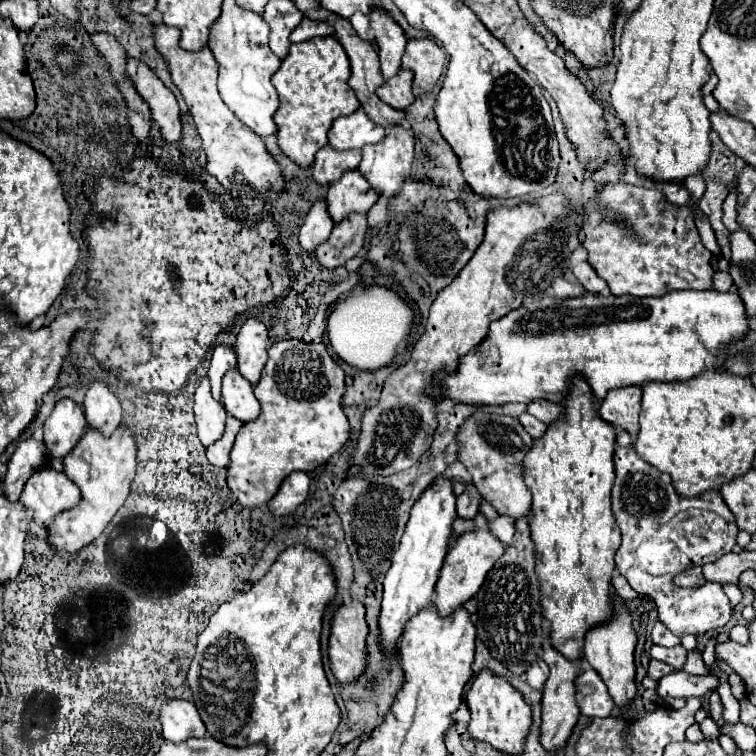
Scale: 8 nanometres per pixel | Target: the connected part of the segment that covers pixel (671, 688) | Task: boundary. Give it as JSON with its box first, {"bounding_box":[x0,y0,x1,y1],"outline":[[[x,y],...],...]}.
{"bounding_box":[656,671,718,701],"outline":[[[676,671],[660,679],[656,693],[666,701],[668,697],[702,697],[706,691],[712,691],[718,687],[718,677],[716,675],[706,675],[706,677],[696,677],[688,675],[686,671]]]}

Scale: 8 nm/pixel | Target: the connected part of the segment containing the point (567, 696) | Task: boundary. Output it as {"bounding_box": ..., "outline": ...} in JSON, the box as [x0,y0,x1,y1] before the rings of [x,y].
{"bounding_box":[540,637,582,749],"outline":[[[546,637],[542,649],[544,649],[542,659],[550,667],[550,677],[544,685],[544,695],[542,695],[542,739],[540,743],[544,745],[544,749],[562,749],[580,715],[576,707],[576,697],[574,697],[574,681],[582,671],[582,659],[572,661],[572,659],[562,657],[562,653],[552,647],[550,637]]]}

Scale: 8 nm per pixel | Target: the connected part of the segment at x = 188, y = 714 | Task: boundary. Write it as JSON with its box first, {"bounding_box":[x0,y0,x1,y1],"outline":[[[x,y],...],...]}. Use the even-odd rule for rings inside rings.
{"bounding_box":[160,699,206,743],"outline":[[[174,699],[160,707],[162,737],[172,743],[180,743],[188,737],[206,737],[206,725],[202,723],[194,701]]]}

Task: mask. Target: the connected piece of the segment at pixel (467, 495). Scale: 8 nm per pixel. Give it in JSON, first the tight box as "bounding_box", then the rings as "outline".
{"bounding_box":[458,483,482,519],"outline":[[[464,483],[464,493],[458,497],[458,517],[464,519],[474,519],[474,515],[478,515],[480,505],[482,505],[482,495],[478,493],[478,489],[474,487],[474,483]]]}

